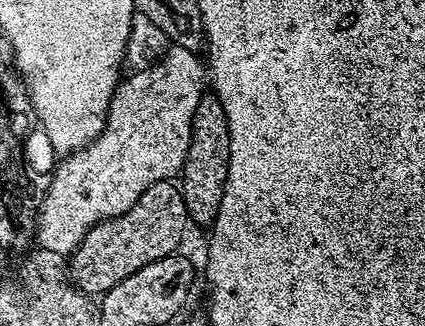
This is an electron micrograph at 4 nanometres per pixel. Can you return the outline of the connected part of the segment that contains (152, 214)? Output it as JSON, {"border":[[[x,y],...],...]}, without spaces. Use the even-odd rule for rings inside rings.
{"border":[[[173,180],[152,183],[140,195],[138,202],[124,215],[102,221],[91,229],[68,261],[68,273],[73,284],[87,295],[104,295],[116,283],[128,279],[140,267],[177,254],[178,244],[186,233],[188,214],[182,190]]]}

